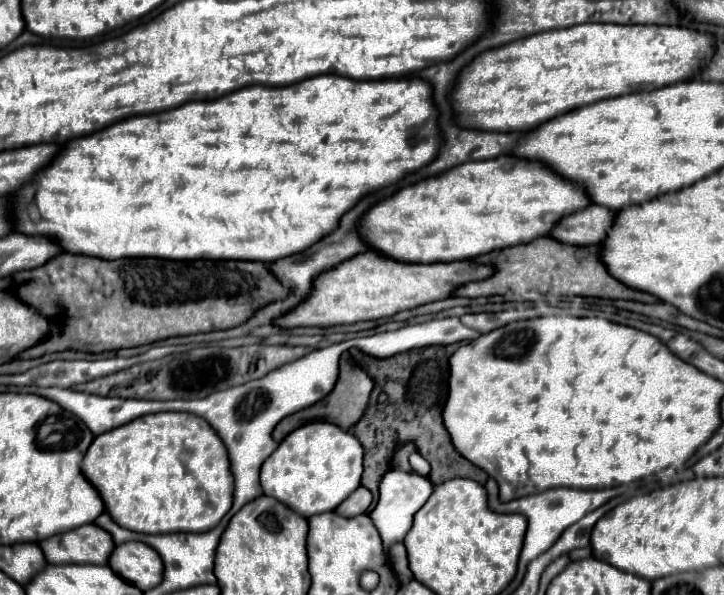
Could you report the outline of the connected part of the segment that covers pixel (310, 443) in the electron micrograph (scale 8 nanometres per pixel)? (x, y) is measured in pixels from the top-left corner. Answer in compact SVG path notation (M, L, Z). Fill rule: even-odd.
M327 421L307 423L289 433L261 467L261 487L265 495L289 505L289 509L311 517L335 511L353 489L361 485L363 447L357 437Z

